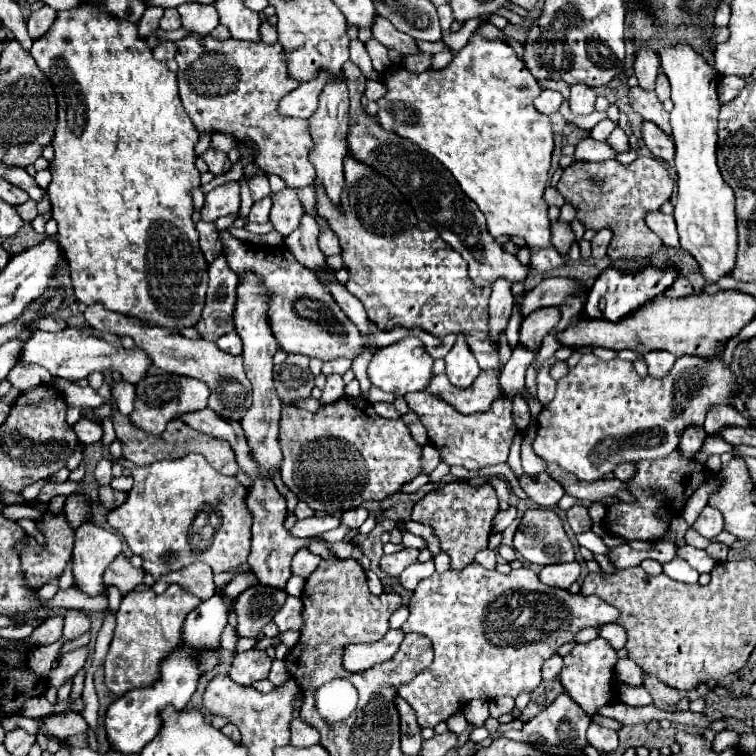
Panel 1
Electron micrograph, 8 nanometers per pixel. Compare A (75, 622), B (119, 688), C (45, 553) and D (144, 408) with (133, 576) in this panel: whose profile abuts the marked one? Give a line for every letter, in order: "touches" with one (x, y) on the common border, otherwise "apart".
A: apart
B: touches (132, 591)
C: apart
D: apart

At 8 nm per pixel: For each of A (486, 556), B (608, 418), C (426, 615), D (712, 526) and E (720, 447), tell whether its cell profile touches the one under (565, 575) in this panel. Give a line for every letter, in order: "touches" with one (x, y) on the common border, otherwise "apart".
A: apart
B: apart
C: touches (547, 584)
D: apart
E: apart

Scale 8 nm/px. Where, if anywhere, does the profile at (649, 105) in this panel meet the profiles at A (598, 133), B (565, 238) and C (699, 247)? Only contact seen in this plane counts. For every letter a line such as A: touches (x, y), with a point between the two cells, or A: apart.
A: apart
B: apart
C: touches (670, 123)

